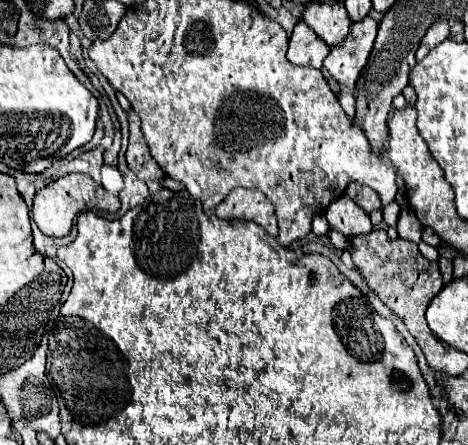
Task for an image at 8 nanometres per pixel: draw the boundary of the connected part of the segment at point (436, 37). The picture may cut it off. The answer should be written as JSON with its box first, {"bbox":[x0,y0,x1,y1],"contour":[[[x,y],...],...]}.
{"bbox":[416,20,450,60],"contour":[[[446,20],[432,24],[432,26],[428,28],[426,36],[420,40],[420,48],[418,48],[416,60],[422,60],[434,46],[438,46],[440,42],[444,42],[448,36],[450,36],[450,26],[448,26]]]}

